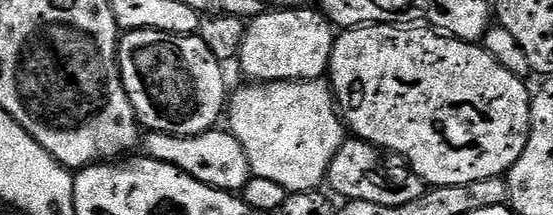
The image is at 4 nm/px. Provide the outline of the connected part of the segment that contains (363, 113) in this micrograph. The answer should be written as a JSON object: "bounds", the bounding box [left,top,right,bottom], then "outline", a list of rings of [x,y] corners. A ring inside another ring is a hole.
{"bounds":[329,24,532,188],"outline":[[[367,24],[363,28],[348,28],[340,31],[335,38],[329,83],[335,94],[335,102],[342,116],[344,125],[356,140],[364,140],[377,145],[380,150],[396,156],[402,156],[423,180],[424,185],[440,188],[441,186],[465,186],[465,182],[481,182],[481,178],[503,176],[521,158],[521,150],[525,150],[525,142],[531,129],[532,93],[520,77],[514,76],[505,66],[501,66],[482,46],[475,42],[456,40],[438,30],[427,26],[400,26],[398,24]]]}

